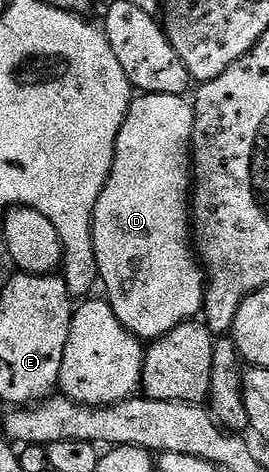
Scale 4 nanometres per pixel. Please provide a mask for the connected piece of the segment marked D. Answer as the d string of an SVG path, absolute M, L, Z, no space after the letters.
M140 93L132 101L129 112L125 116L125 124L121 124L121 132L117 132L115 159L109 180L97 200L95 215L91 221L93 228L93 248L97 256L97 274L103 277L103 286L107 289L105 300L117 312L117 320L130 334L140 340L154 340L173 332L182 322L189 322L200 317L203 308L203 292L205 289L205 271L193 249L193 219L189 213L189 199L193 193L193 159L191 157L191 137L195 123L194 105L184 95Z

